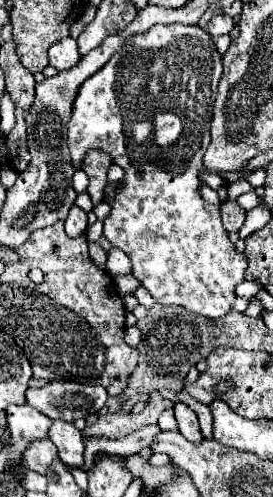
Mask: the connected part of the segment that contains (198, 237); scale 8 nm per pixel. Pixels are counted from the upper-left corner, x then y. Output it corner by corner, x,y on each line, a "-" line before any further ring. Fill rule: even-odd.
156,24
154,28
150,28
150,32
146,32
146,36
134,36
134,40
128,40
124,44
122,50
118,50
110,62
100,68
94,76
90,76
86,82
80,84
78,94
74,98
74,108
72,108
72,118
68,122
68,144
70,144
70,160
72,166
78,170
84,156
88,154
88,150
102,150
110,156
110,160
114,164
118,164
124,170
124,178
118,186
112,210
108,214
108,218
104,220
104,236
106,240
122,250
130,262
132,262
132,270
134,270
134,278
148,288
148,292
152,294
152,298
160,304
174,304
174,306
182,306
190,312
196,312
200,316
206,318
220,318
224,316
230,306
234,304
236,296
234,296
234,288
244,280
244,270
246,270
246,258
242,254
238,254
234,250
234,244
228,240
228,232
222,226
220,220
220,208
216,204
206,202
200,194
198,188
202,186
198,180
200,172
208,172
206,166
202,164
202,156
210,144
210,122
212,122
212,108
214,108
214,100
216,100
216,90
218,90
218,80
222,76
222,56
218,54
212,36
202,30
200,26
184,26
184,24

